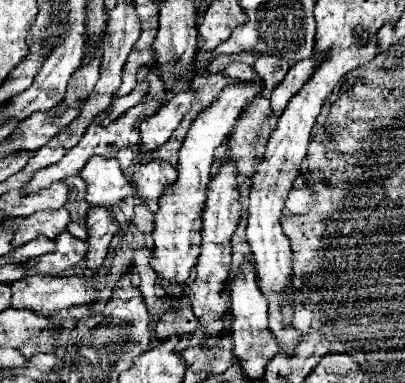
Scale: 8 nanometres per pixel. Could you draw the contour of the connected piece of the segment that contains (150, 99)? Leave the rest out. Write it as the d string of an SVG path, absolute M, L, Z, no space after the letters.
M152 72L152 78L148 78L150 82L150 92L144 96L144 100L140 104L136 104L134 108L130 108L126 114L122 114L118 120L114 120L112 124L108 126L100 126L100 120L108 114L102 112L86 130L86 134L82 136L82 140L72 148L68 150L68 154L64 154L64 158L48 168L42 168L38 170L36 174L33 175L33 178L26 184L25 191L26 193L36 192L40 188L48 188L52 182L58 182L58 180L64 180L68 176L76 176L80 174L80 170L84 168L84 162L88 162L88 158L100 154L100 156L106 156L106 158L114 158L118 154L120 148L124 146L134 146L138 140L140 140L140 132L138 132L138 126L140 126L140 120L144 118L150 118L150 114L156 114L156 110L160 110L160 106L164 106L164 82L160 80L160 76L156 72Z

